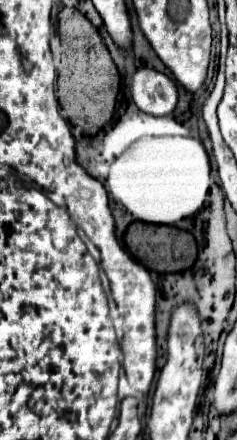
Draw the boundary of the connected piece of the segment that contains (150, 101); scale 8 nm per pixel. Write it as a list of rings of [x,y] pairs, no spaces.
[[[138,69],[130,81],[134,103],[148,115],[170,115],[178,103],[178,85],[174,79],[154,69]]]

